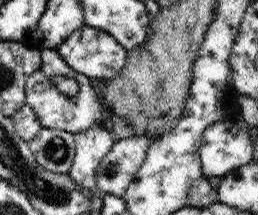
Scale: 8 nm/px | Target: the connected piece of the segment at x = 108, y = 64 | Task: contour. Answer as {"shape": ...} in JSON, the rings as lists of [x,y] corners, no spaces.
{"shape":[[[86,23],[76,28],[76,31],[72,31],[68,39],[64,39],[54,50],[68,62],[68,66],[72,67],[74,72],[84,74],[90,79],[108,79],[118,75],[122,71],[125,61],[128,61],[128,54],[131,52],[108,32]]]}

